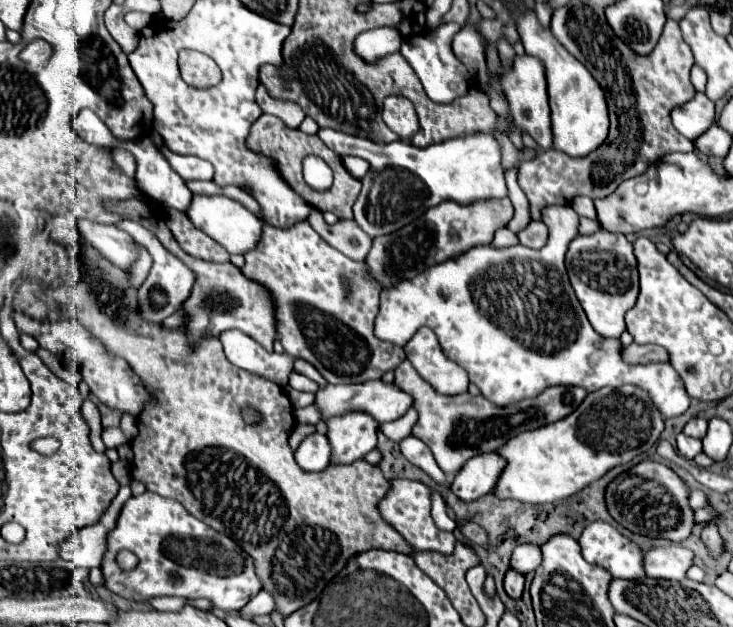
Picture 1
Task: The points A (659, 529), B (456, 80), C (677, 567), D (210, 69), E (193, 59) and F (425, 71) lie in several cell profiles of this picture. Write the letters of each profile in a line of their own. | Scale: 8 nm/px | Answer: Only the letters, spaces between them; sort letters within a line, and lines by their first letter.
A
B F
C
D E

